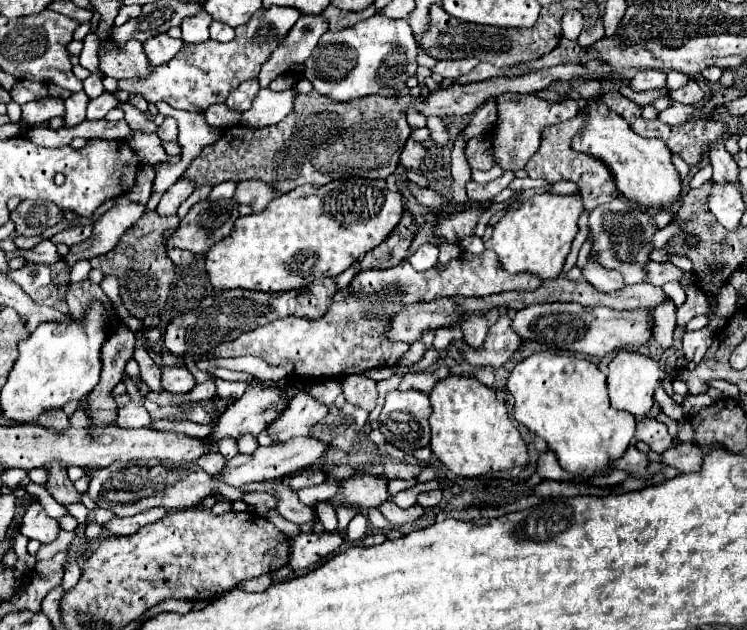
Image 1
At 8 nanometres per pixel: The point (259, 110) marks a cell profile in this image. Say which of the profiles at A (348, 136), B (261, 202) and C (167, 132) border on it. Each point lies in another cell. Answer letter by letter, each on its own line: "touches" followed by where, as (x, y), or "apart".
A: touches (272, 123)
B: apart
C: apart

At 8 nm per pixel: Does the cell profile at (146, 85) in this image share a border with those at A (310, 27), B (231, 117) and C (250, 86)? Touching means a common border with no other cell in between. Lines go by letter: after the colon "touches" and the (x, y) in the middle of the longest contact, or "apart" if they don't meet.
A: touches (277, 46)
B: touches (213, 103)
C: touches (238, 85)

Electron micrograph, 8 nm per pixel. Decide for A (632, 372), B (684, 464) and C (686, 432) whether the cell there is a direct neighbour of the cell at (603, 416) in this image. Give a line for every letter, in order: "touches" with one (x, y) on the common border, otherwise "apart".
A: touches (611, 403)
B: apart
C: apart

